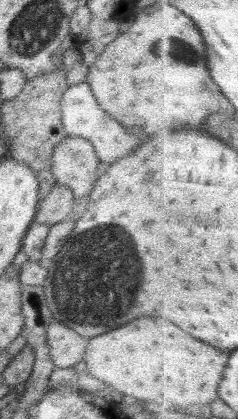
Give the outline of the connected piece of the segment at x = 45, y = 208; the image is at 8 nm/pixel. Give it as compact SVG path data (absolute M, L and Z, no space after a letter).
M55 184L53 189L39 201L34 221L51 227L63 222L74 209L74 193L64 185Z

